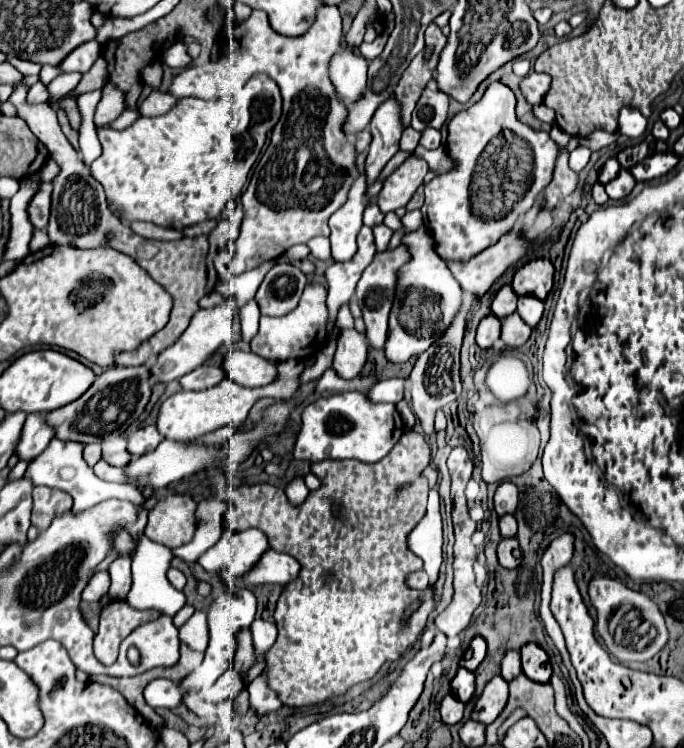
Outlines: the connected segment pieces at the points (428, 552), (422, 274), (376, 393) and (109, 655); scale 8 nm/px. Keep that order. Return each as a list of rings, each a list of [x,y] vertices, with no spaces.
[[[436,489],[430,491],[426,515],[408,535],[408,549],[424,561],[424,571],[430,577],[430,585],[434,585],[442,565],[442,517]]]
[[[414,231],[406,235],[402,243],[410,247],[412,261],[406,267],[402,267],[396,301],[390,313],[390,329],[384,351],[386,359],[392,363],[406,363],[408,359],[428,351],[438,333],[444,331],[442,325],[446,323],[446,327],[450,327],[462,305],[462,289],[448,271],[446,263],[436,255],[434,241],[428,235],[428,231]]]
[[[386,379],[374,384],[366,397],[372,403],[398,403],[402,399],[404,379]]]
[[[114,601],[100,615],[100,629],[94,637],[96,659],[104,665],[112,665],[118,655],[118,645],[128,637],[136,627],[158,619],[160,611],[138,611],[132,609],[126,601]]]

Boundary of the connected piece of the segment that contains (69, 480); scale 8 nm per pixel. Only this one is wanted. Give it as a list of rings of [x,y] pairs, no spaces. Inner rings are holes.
[[[52,439],[50,445],[28,465],[24,477],[30,479],[34,485],[44,485],[44,487],[62,489],[62,491],[70,493],[72,499],[74,499],[74,507],[72,507],[74,513],[86,511],[88,507],[94,507],[94,505],[98,505],[100,501],[107,500],[108,498],[130,499],[130,501],[134,501],[139,510],[138,521],[128,528],[132,540],[138,541],[138,535],[145,529],[148,521],[148,512],[141,511],[145,510],[142,508],[142,501],[144,501],[144,499],[138,495],[138,491],[134,491],[134,489],[130,489],[130,487],[122,487],[122,485],[118,485],[118,483],[108,483],[108,481],[98,479],[98,477],[92,473],[92,468],[84,463],[84,459],[82,459],[82,445],[80,445],[80,443],[64,443],[64,441]]]

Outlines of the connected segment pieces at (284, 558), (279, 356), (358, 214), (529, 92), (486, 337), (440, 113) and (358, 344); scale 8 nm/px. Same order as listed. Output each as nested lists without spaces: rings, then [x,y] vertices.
[[[270,549],[262,557],[262,563],[258,563],[258,567],[254,567],[254,571],[250,571],[250,575],[242,577],[242,583],[246,587],[260,585],[260,583],[288,585],[290,581],[294,581],[298,577],[298,573],[300,573],[300,563],[294,557]]]
[[[308,283],[304,289],[304,295],[294,311],[290,311],[284,317],[260,317],[260,329],[258,335],[252,337],[250,349],[252,353],[258,353],[260,357],[266,357],[274,363],[284,363],[290,359],[306,359],[314,351],[322,349],[326,341],[326,325],[330,321],[328,305],[326,305],[326,287],[322,283]]]
[[[362,175],[354,189],[348,193],[348,201],[330,217],[330,243],[332,243],[332,257],[334,261],[350,261],[352,255],[358,251],[356,235],[362,227],[362,213],[366,209],[364,203],[366,193],[366,177]]]
[[[532,71],[532,73],[528,73],[528,75],[522,79],[520,87],[522,87],[522,93],[526,95],[528,103],[538,105],[538,103],[542,103],[542,101],[544,101],[546,91],[550,89],[550,77],[548,77],[548,75],[540,75],[540,73],[534,73],[534,71]]]
[[[488,315],[480,321],[478,333],[476,333],[476,343],[480,349],[490,349],[494,341],[500,337],[500,319],[496,315]]]
[[[424,89],[422,97],[416,103],[410,125],[416,131],[424,131],[428,127],[440,129],[446,123],[446,113],[448,113],[448,95],[442,91]]]
[[[356,329],[352,331],[342,331],[338,339],[338,349],[334,355],[334,371],[342,379],[356,379],[360,377],[364,365],[366,365],[366,341],[364,335],[358,333]]]

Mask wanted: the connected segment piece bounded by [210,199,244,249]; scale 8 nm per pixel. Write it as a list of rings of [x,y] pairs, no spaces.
[[[236,199],[236,209],[216,225],[216,231],[210,233],[210,243],[214,243],[214,247],[218,247],[218,249],[228,247],[240,235],[242,219],[244,219],[242,201]]]

